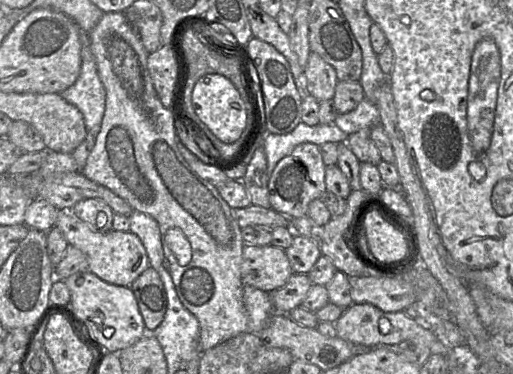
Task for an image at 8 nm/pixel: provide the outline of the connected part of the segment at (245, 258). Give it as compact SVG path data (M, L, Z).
M271 244L244 245L241 263L244 286L270 293L283 287L293 274L284 249Z

